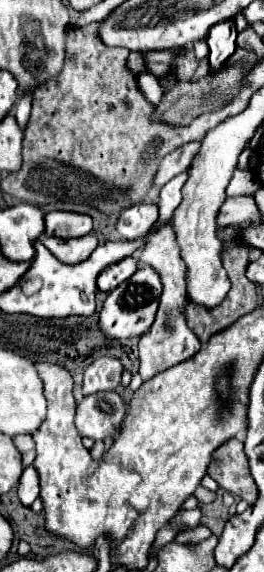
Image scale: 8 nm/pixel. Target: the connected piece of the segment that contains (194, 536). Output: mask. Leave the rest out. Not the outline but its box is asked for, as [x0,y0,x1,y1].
[175,525,212,544]

